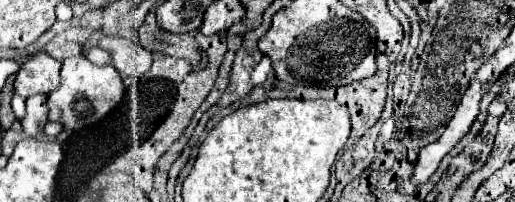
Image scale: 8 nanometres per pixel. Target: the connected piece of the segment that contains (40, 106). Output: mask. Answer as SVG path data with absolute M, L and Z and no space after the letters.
M32 96L26 100L26 118L22 120L22 130L30 138L38 138L44 134L44 126L48 122L48 106L46 96Z

